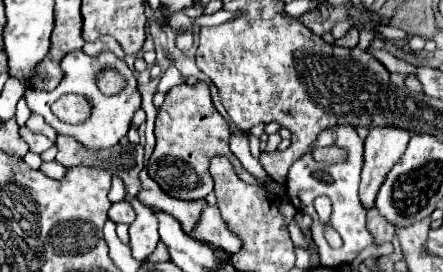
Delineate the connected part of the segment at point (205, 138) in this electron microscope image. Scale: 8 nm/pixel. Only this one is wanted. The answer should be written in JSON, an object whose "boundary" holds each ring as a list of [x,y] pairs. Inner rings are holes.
{"boundary":[[[195,82],[195,84],[177,84],[173,86],[167,96],[163,106],[159,108],[157,120],[155,120],[155,138],[157,146],[149,158],[147,172],[149,176],[173,198],[181,200],[199,200],[205,198],[213,190],[213,178],[209,174],[209,164],[213,156],[227,156],[237,172],[237,176],[247,182],[261,186],[273,194],[283,194],[283,184],[275,180],[259,180],[253,174],[249,174],[243,164],[233,156],[229,150],[229,138],[231,130],[223,116],[215,110],[209,88],[205,82]],[[197,192],[207,192],[207,194],[197,194]]]}

